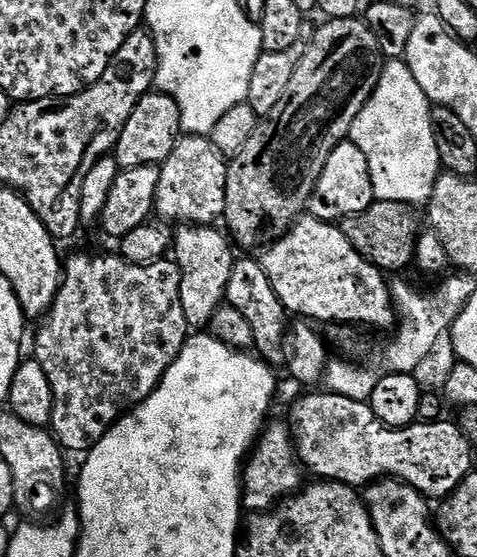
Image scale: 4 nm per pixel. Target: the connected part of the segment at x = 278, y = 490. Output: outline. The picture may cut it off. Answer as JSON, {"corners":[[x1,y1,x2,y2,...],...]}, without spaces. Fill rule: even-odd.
{"corners":[[268,421,243,467,243,505,248,515,262,514,279,505,285,498,298,494,305,482,305,471,295,453,295,440,288,423]]}

